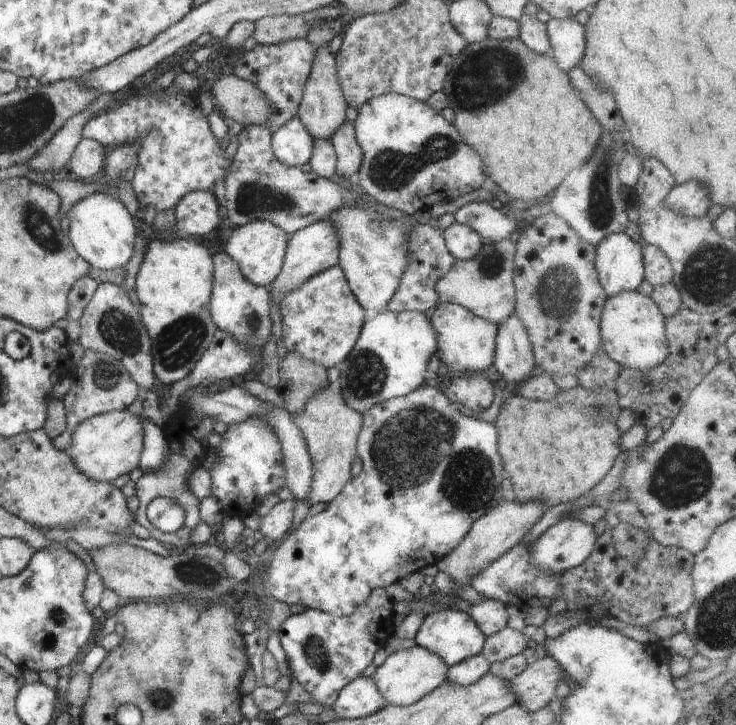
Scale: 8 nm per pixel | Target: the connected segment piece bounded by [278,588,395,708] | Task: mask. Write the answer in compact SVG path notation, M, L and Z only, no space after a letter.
M375 588L371 590L368 600L349 617L333 615L318 609L307 609L295 615L289 614L278 630L279 636L292 676L308 692L310 702L318 702L323 707L332 708L344 686L365 672L365 668L372 663L374 654L381 647L385 647L395 632L393 603L386 589Z

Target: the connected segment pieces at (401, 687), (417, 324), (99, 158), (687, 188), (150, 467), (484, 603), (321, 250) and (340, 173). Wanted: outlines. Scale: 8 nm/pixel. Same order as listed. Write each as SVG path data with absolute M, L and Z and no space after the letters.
M420 645L389 653L372 678L386 702L406 706L418 702L447 680L449 666L436 653Z
M380 311L374 318L365 321L351 353L337 365L346 404L363 415L379 402L416 390L428 383L426 366L436 354L437 334L424 313Z
M83 138L74 149L68 168L80 178L94 178L104 167L107 155L101 142Z
M687 180L676 184L668 193L665 205L674 212L698 218L706 216L712 204L706 185L698 181Z
M144 419L145 437L139 468L143 474L159 471L169 456L169 446L166 435L158 425L149 419Z
M482 599L471 604L467 612L485 636L493 635L507 626L506 606L496 599Z
M326 220L318 221L290 235L285 259L279 275L269 286L273 300L281 300L292 291L298 290L308 279L338 264L339 234L336 227Z
M346 120L329 141L337 156L337 169L332 180L348 179L358 173L363 159L363 150L355 137L355 126Z

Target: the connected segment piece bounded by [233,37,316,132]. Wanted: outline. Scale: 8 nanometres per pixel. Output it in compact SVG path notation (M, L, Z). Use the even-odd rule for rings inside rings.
M306 37L297 39L288 39L287 41L280 41L276 45L256 45L250 51L243 51L242 56L236 58L237 63L233 74L238 78L250 81L255 84L269 100L271 106L271 121L269 128L271 132L284 126L292 117L296 117L298 109L303 97L303 92L311 71L311 66L315 57L315 49L311 42L308 42Z

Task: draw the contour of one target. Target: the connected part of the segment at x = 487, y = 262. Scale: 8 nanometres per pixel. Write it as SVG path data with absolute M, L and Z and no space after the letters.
M508 236L498 242L485 242L475 257L457 260L437 284L440 302L456 303L467 308L477 317L485 318L499 326L515 312L513 274L516 249L516 243Z

